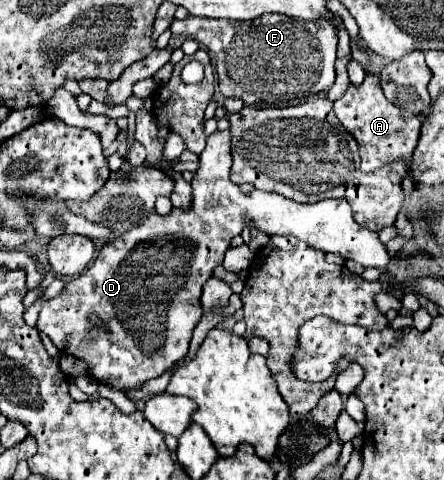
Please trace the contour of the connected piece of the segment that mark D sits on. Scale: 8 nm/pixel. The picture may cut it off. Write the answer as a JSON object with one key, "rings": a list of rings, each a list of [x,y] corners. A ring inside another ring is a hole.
{"rings":[[[229,130],[213,132],[207,138],[205,150],[199,154],[199,168],[193,172],[191,208],[187,210],[173,208],[167,216],[159,216],[153,212],[137,228],[109,240],[95,258],[95,262],[81,276],[67,280],[65,288],[55,298],[43,304],[37,320],[39,332],[47,334],[51,342],[65,354],[71,354],[73,358],[87,362],[89,366],[87,372],[95,382],[107,384],[115,390],[139,388],[147,380],[167,372],[177,360],[185,358],[193,336],[193,328],[199,324],[203,316],[201,288],[213,276],[213,270],[223,264],[223,256],[231,244],[231,238],[239,236],[243,228],[255,226],[269,236],[295,236],[297,240],[303,240],[325,254],[333,252],[339,254],[341,258],[349,258],[363,266],[385,268],[387,264],[399,260],[399,256],[389,256],[387,248],[379,242],[379,236],[375,232],[361,228],[353,220],[351,206],[343,198],[319,200],[315,204],[299,204],[273,192],[243,194],[239,186],[235,186],[229,178],[231,170],[229,150],[231,150]],[[87,314],[101,316],[109,324],[109,332],[93,332],[91,338],[91,332],[87,332]]]}

